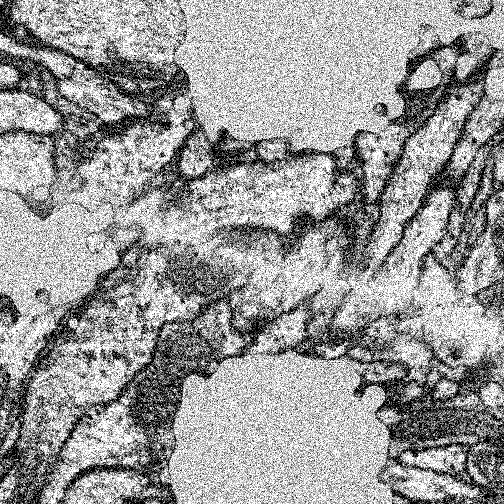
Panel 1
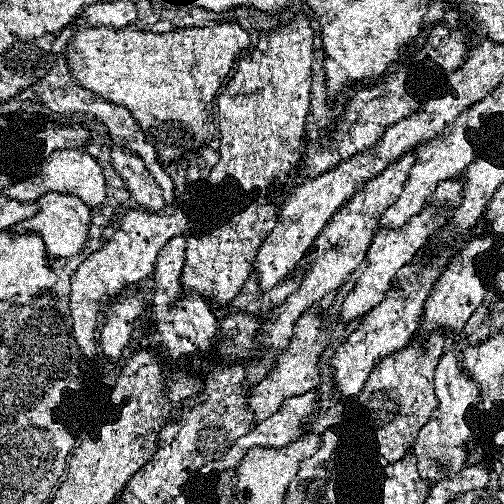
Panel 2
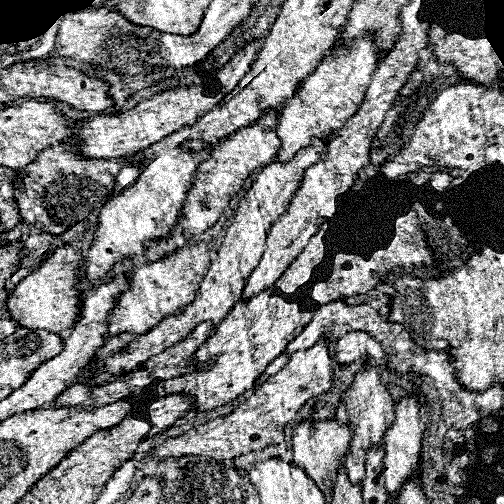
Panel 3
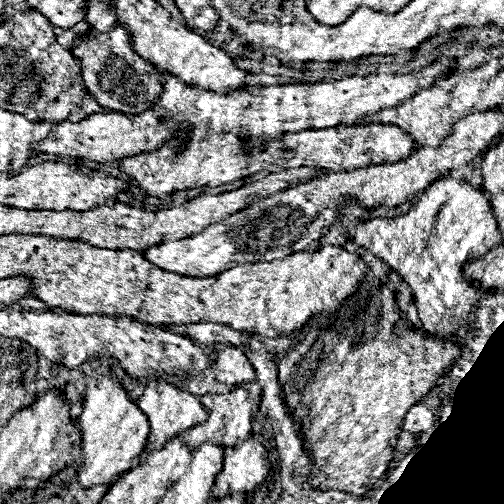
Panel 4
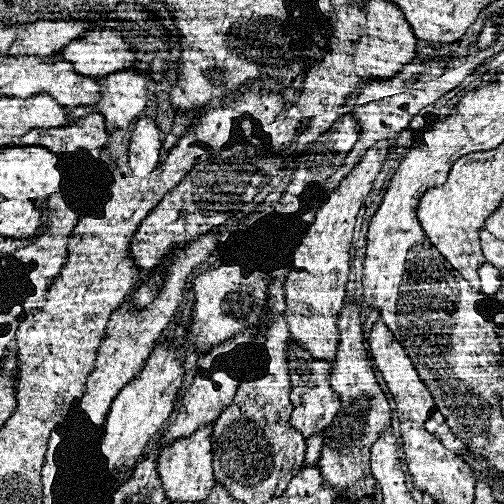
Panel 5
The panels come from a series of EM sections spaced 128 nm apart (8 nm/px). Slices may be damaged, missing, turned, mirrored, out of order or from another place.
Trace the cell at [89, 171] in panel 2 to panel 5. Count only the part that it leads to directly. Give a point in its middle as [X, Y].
[123, 96]

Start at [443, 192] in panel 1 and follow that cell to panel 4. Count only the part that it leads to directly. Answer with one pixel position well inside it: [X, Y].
[118, 79]

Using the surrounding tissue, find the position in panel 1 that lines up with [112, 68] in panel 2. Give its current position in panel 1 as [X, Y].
[67, 6]

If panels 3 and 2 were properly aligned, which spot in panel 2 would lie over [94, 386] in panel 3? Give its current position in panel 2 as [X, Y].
[169, 461]

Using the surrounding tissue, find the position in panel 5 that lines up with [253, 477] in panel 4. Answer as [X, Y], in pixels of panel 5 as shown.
[76, 40]

